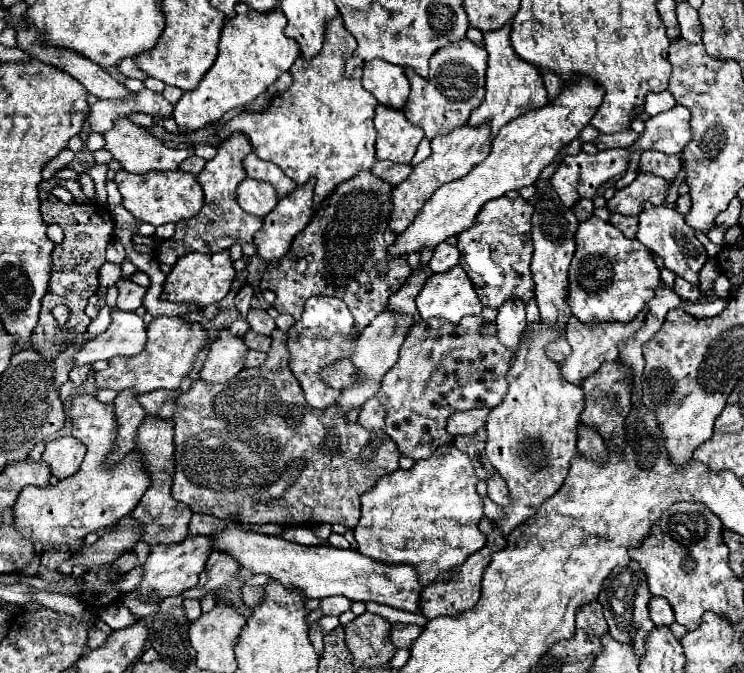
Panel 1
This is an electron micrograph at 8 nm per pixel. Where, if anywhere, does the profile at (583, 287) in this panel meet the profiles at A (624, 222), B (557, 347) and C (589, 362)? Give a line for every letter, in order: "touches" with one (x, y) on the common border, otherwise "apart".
A: touches (620, 231)
B: apart
C: touches (607, 321)

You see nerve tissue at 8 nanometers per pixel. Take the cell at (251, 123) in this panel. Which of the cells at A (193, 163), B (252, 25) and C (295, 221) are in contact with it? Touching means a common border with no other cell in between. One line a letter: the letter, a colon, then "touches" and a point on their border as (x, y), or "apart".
A: apart
B: touches (293, 64)
C: touches (313, 189)

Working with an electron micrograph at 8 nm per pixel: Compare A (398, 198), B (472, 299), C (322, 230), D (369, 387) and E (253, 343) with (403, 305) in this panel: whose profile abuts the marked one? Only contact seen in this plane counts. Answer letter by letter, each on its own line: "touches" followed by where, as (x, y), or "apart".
A: apart
B: touches (418, 293)
C: touches (397, 290)
D: touches (401, 313)
E: apart

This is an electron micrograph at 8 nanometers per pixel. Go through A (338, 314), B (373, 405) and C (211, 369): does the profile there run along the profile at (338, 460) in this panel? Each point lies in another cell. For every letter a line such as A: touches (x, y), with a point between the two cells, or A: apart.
A: touches (299, 381)
B: touches (368, 427)
C: touches (220, 381)

